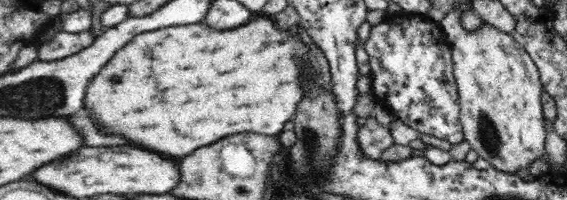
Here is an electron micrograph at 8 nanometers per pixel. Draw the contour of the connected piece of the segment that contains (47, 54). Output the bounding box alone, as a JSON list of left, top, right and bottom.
[38,28,97,61]

